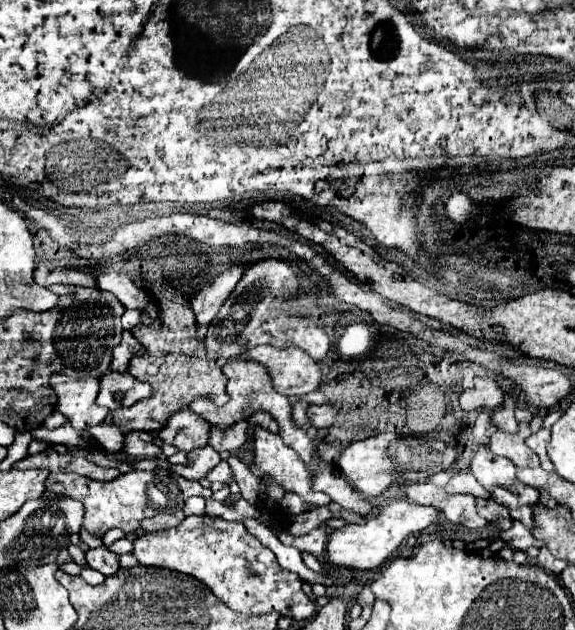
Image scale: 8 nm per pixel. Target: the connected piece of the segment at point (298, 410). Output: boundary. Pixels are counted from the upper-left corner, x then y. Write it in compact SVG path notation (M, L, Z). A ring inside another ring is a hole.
M300 400L292 406L292 420L298 428L302 428L304 424L308 424L308 416L306 416L306 410L308 410L308 402Z

